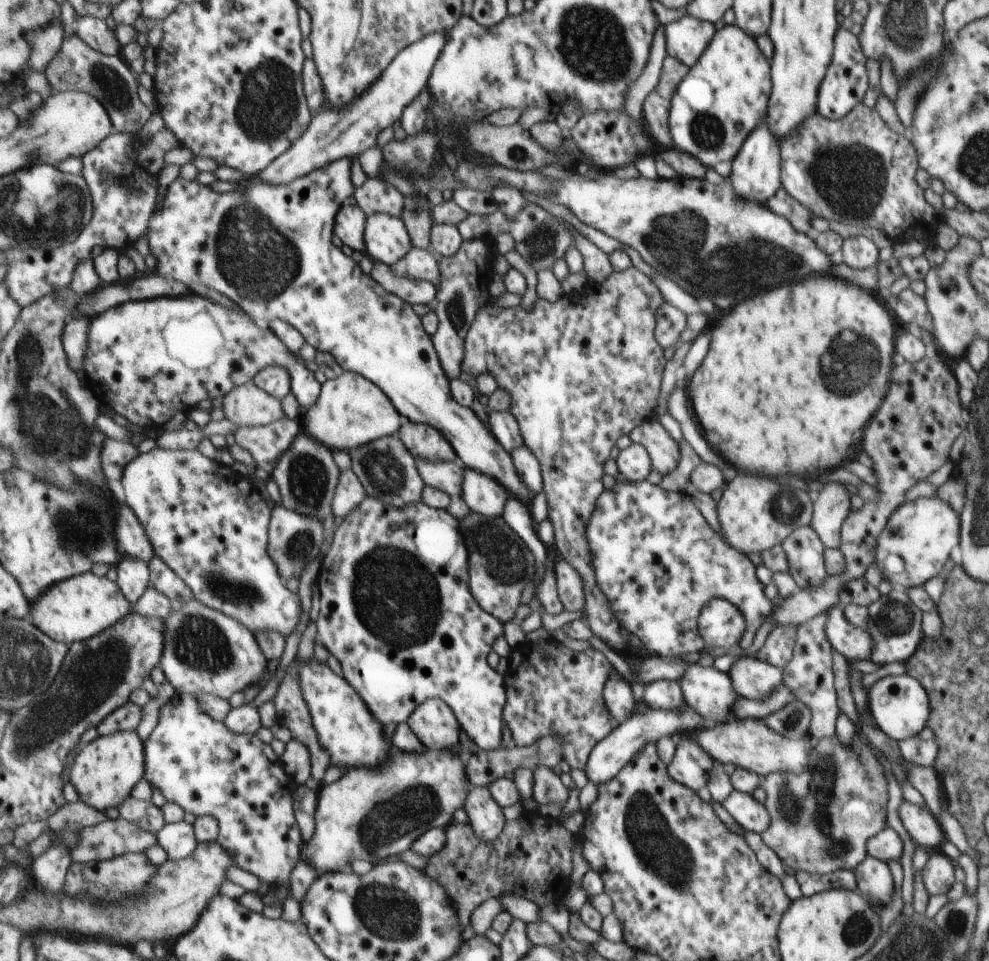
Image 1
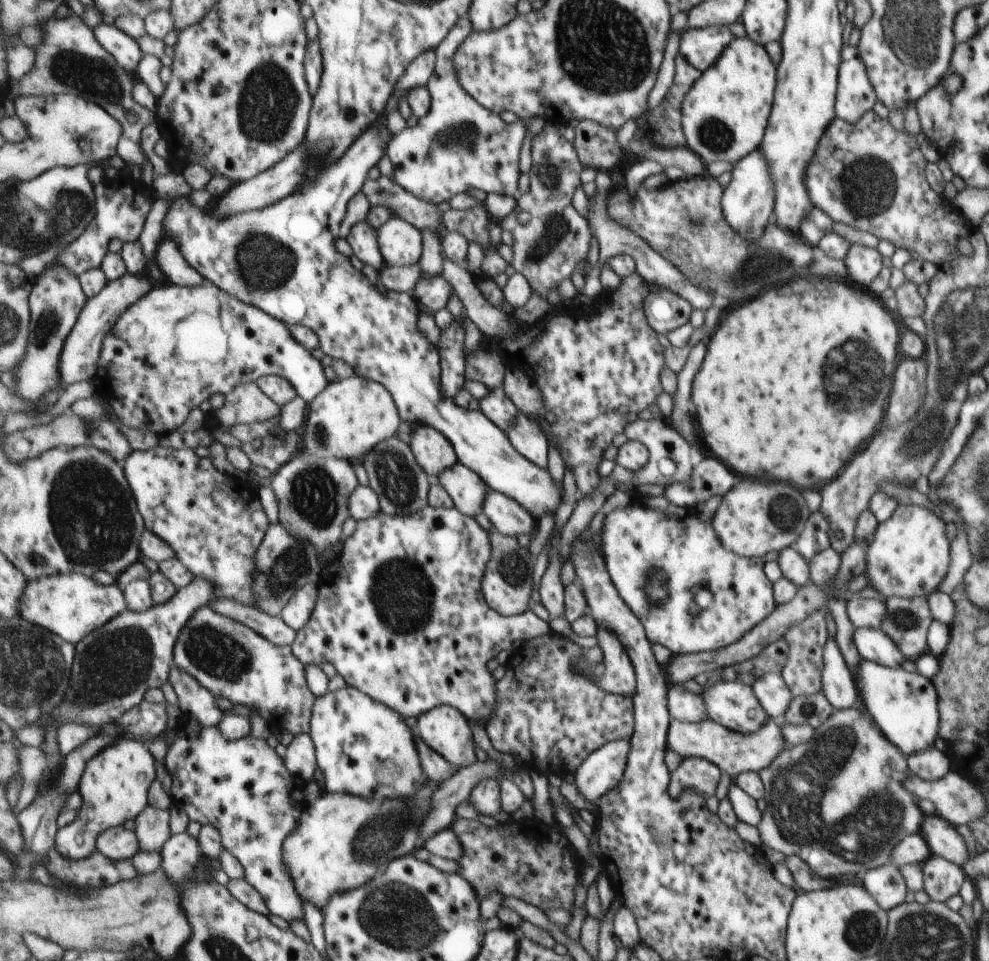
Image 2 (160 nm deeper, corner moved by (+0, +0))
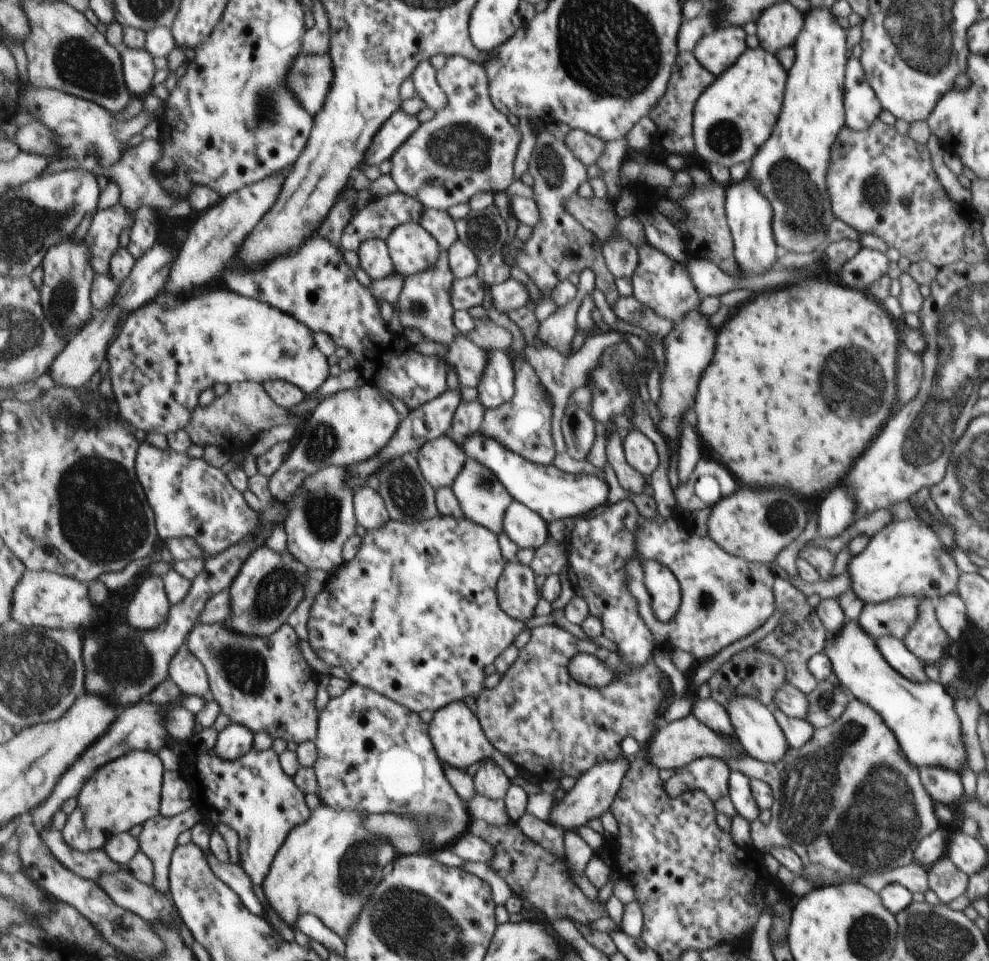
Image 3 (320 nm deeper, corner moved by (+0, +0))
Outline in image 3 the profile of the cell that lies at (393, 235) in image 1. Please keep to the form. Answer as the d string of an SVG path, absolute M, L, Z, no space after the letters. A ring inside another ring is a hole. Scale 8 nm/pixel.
M417 222L400 225L386 242L395 272L406 278L435 266L442 250L434 236Z

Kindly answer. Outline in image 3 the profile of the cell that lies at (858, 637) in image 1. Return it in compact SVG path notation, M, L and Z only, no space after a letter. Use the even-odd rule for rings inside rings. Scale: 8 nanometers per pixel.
M893 636L873 637L873 642L879 650L883 659L894 668L903 678L910 679L911 682L923 682L928 680L925 672L925 665L911 654L902 641Z

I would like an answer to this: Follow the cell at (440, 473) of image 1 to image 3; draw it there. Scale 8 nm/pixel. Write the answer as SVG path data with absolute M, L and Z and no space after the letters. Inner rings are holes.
M469 458L462 473L456 478L452 489L459 499L467 519L487 527L496 535L501 532L506 534L504 530L505 515L508 508L517 500L488 466L474 458Z

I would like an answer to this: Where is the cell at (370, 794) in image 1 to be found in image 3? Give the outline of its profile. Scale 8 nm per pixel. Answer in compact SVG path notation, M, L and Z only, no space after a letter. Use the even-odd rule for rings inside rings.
M320 803L311 810L311 818L305 824L291 830L286 845L279 850L278 857L274 859L269 876L264 882L264 895L267 904L290 927L303 914L315 914L330 930L347 938L359 922L359 914L367 905L367 900L373 899L375 888L385 878L385 866L397 861L398 851L389 840L383 836L371 834L365 825L366 815L359 810L344 810Z

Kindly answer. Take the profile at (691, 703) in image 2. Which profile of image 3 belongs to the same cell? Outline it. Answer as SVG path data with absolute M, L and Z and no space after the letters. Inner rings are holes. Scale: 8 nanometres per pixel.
M698 699L692 705L690 713L706 724L710 729L721 736L737 740L734 735L733 725L730 724L730 716L727 711L718 705L713 699Z

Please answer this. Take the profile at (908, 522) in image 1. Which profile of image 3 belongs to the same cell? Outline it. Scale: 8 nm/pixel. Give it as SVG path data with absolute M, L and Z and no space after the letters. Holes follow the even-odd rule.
M916 516L911 520L891 520L875 532L865 549L851 557L846 573L851 580L851 591L863 604L879 604L895 596L935 601L945 594L955 593L961 576L939 536Z

